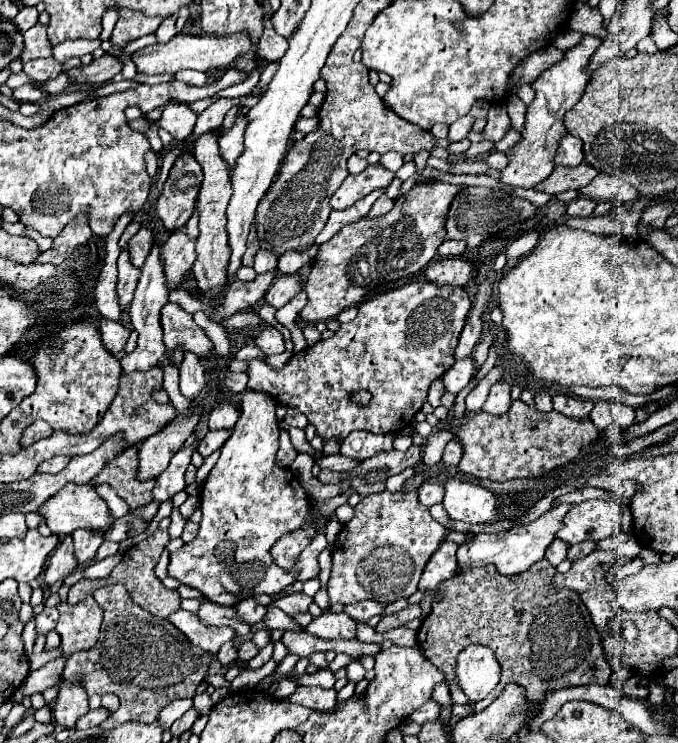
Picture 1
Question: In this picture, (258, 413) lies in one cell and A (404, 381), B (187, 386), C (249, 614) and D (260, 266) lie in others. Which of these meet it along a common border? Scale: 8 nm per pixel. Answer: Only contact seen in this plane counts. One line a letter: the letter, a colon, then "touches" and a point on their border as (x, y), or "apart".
A: touches (263, 392)
B: apart
C: touches (243, 599)
D: apart

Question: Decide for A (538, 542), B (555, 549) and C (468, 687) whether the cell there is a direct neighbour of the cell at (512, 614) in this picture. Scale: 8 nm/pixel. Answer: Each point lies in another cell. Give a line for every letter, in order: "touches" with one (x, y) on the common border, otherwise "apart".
A: touches (504, 574)
B: touches (550, 562)
C: touches (495, 660)

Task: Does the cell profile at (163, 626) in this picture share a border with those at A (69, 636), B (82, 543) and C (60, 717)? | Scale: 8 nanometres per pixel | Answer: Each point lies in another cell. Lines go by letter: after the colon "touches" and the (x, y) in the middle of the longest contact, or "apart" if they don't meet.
A: touches (100, 627)
B: apart
C: touches (81, 683)

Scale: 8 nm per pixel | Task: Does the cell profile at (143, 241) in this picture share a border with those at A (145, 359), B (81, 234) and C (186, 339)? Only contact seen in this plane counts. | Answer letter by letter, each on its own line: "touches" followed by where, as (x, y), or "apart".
A: touches (147, 255)
B: apart
C: apart

